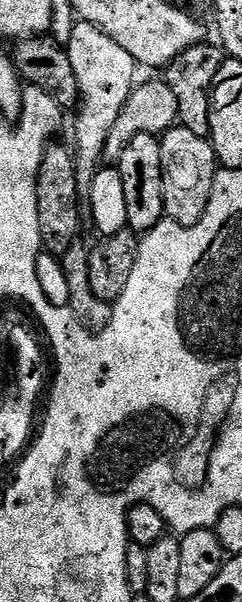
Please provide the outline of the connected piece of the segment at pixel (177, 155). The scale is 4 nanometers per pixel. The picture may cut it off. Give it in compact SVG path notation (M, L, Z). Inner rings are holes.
M180 125L170 127L160 141L166 216L180 227L194 227L211 201L211 189L219 170L217 155L206 136L191 133L191 129Z

